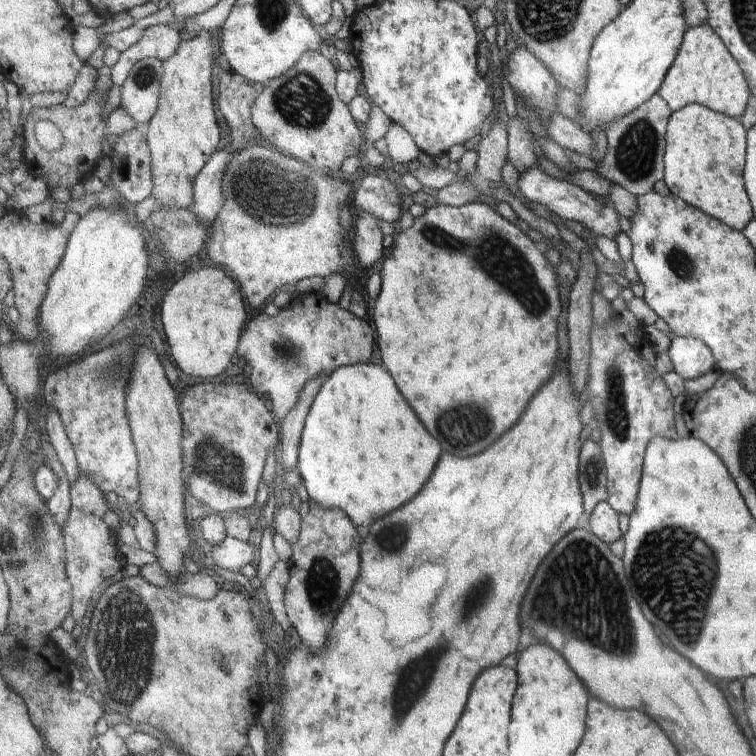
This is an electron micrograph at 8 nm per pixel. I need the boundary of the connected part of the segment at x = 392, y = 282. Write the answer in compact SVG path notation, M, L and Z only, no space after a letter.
M481 203L466 204L457 208L438 204L428 208L423 216L415 218L408 229L402 230L397 235L393 246L382 261L380 274L385 288L374 304L373 320L376 333L379 334L378 347L383 365L395 378L395 382L399 382L399 388L403 390L403 394L407 394L411 406L419 410L419 416L423 418L423 422L427 422L427 430L431 430L431 434L435 434L435 438L443 442L444 452L449 453L453 450L452 453L459 458L481 454L485 446L493 444L499 438L499 434L505 434L517 422L517 418L523 414L523 410L526 410L531 396L553 374L553 364L555 358L558 358L557 316L561 312L559 283L554 270L521 230L517 230L507 220L499 218L491 208Z

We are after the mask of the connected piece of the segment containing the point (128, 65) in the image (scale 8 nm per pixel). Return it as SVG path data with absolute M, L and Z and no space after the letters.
M158 24L145 29L140 39L121 53L120 61L111 68L110 78L115 82L124 81L129 78L132 66L147 57L169 60L179 52L183 37L181 27Z

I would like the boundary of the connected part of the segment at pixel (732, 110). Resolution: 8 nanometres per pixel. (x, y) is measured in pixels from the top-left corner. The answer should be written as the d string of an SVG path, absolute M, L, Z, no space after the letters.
M708 24L687 27L677 54L656 92L671 112L695 103L738 119L749 98L749 89L739 66Z

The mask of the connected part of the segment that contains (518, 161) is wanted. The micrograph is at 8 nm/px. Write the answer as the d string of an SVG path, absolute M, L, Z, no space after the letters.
M515 117L507 123L507 160L511 162L517 174L525 172L529 166L536 165L538 153L533 133L529 131L526 121Z

